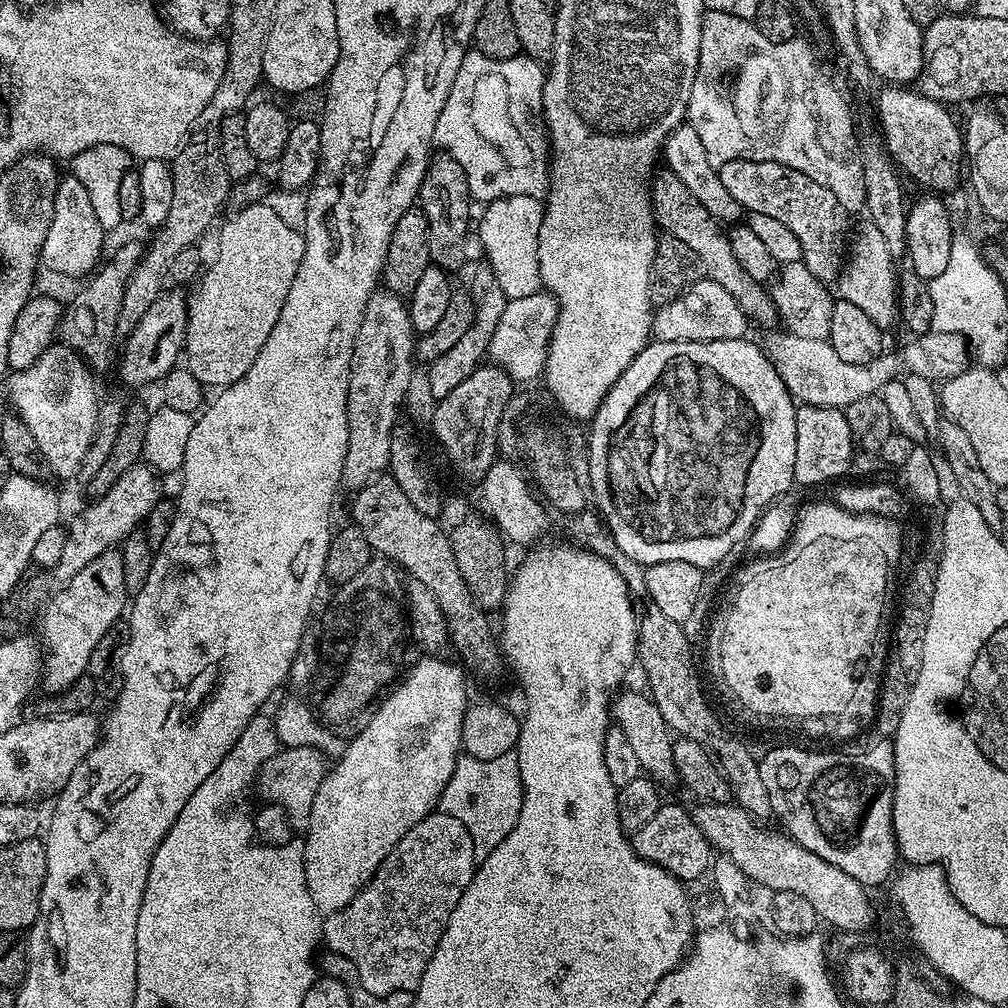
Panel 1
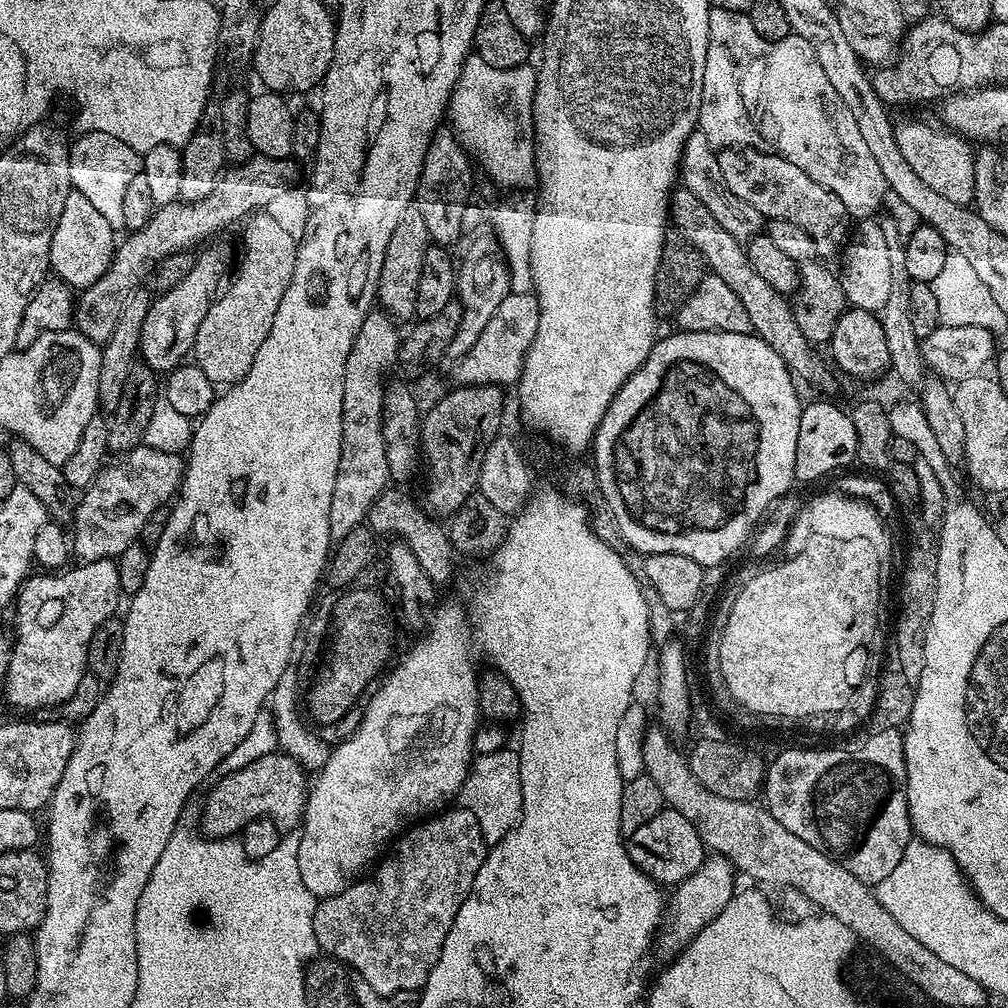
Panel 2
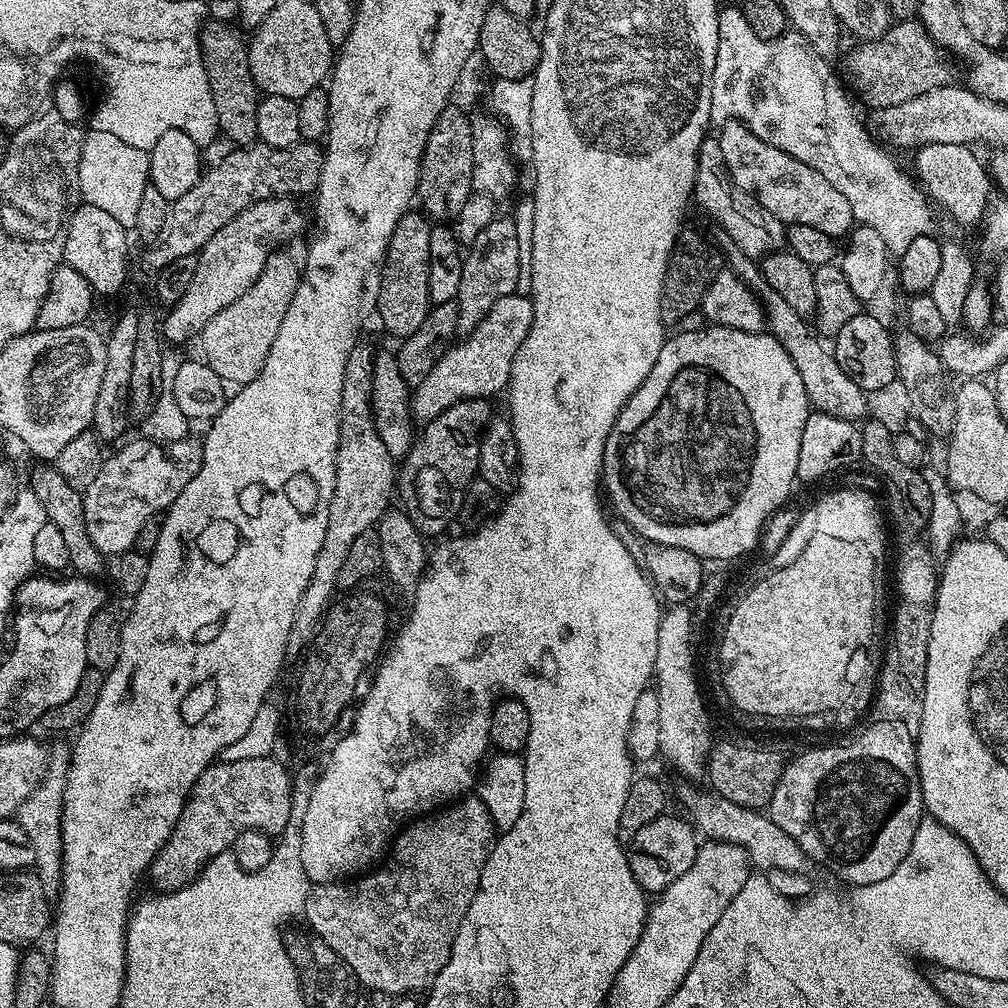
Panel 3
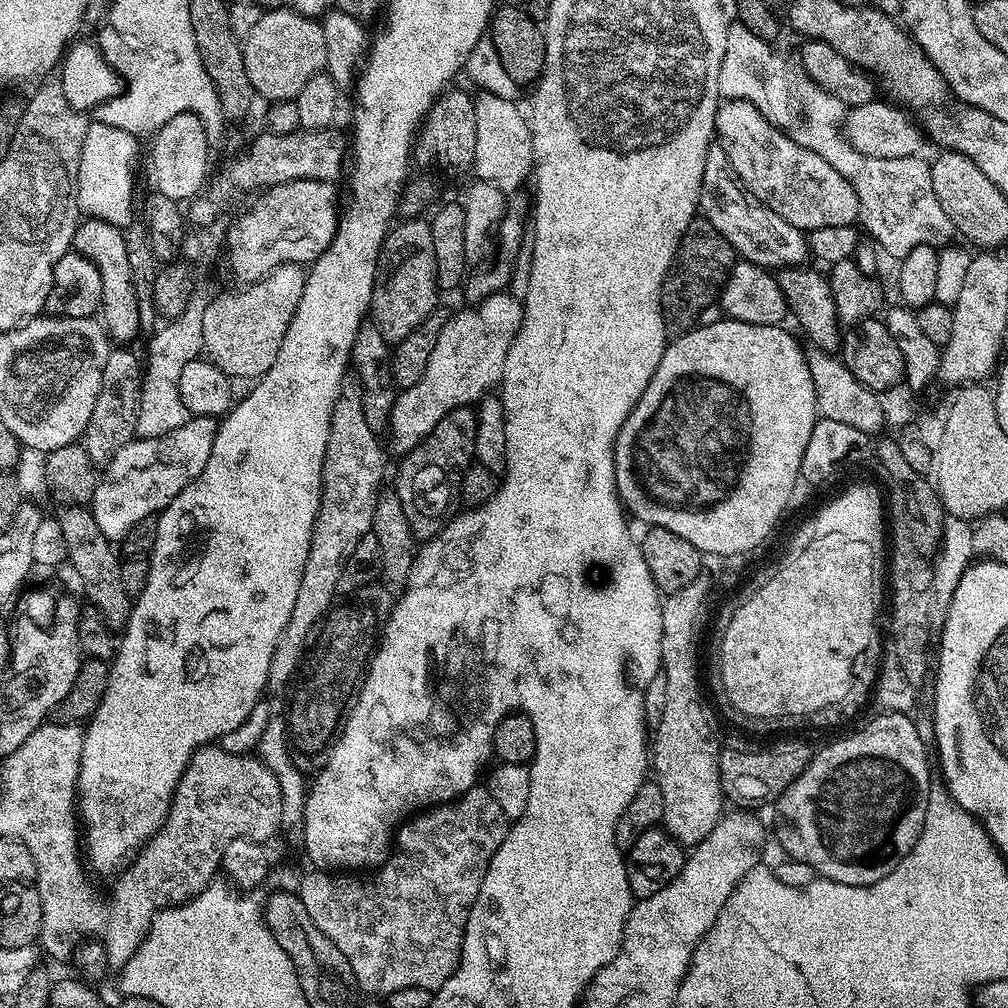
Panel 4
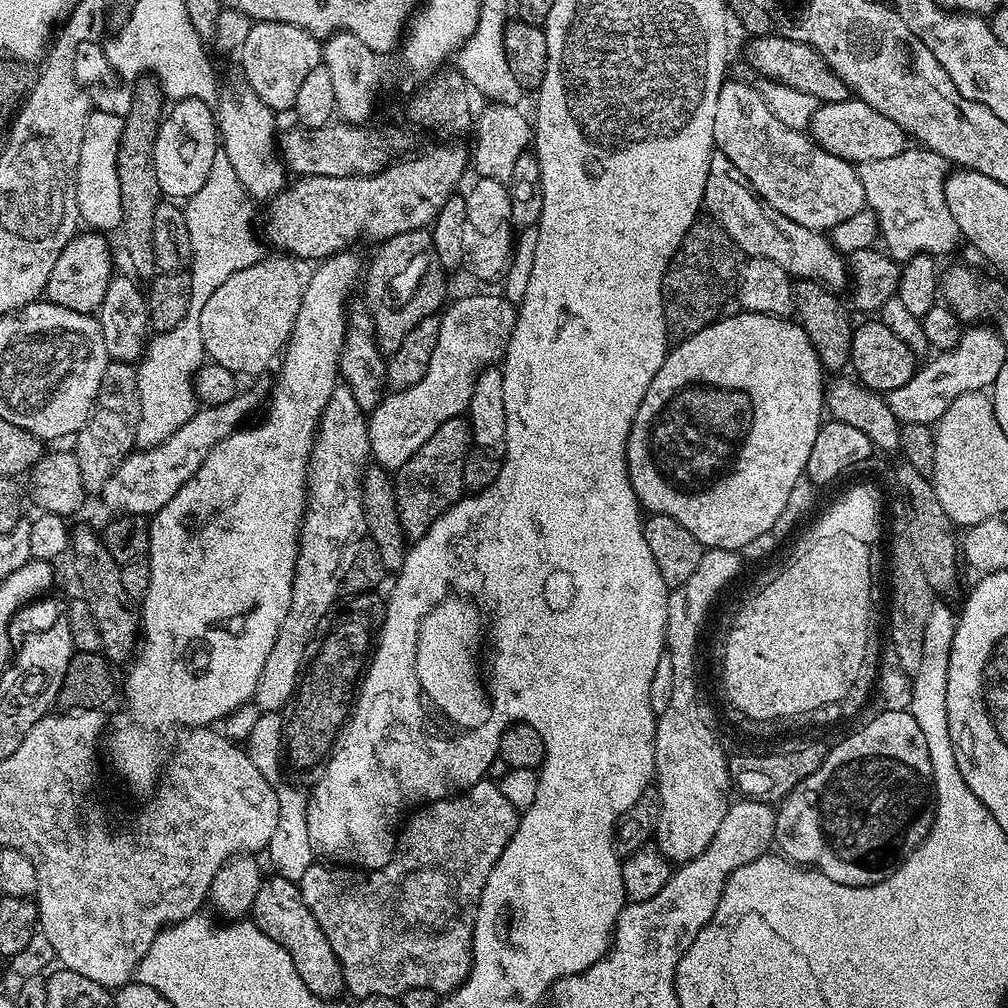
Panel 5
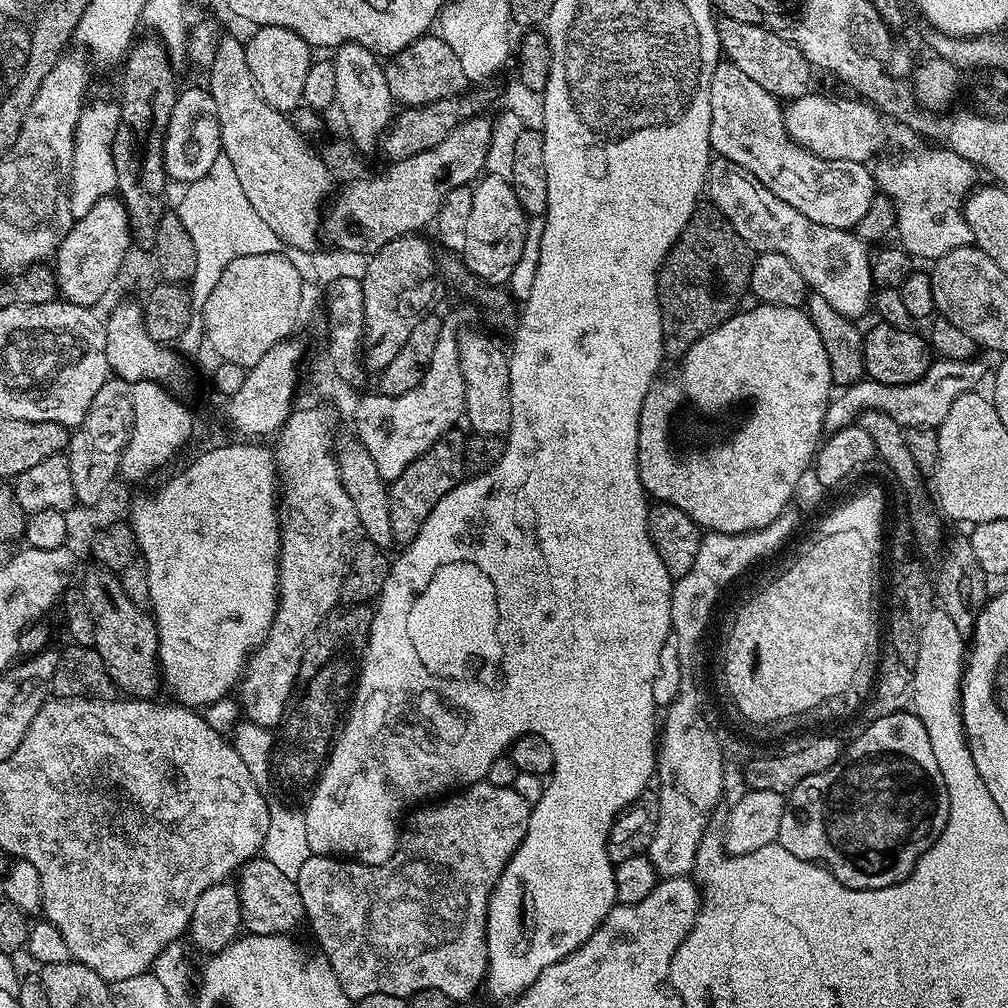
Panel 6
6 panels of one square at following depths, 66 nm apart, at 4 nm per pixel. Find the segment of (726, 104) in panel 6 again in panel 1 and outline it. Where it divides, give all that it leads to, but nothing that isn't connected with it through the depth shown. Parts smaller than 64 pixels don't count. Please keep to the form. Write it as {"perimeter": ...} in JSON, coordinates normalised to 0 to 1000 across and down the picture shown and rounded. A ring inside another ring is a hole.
{"perimeter":[[[729,159],[713,164],[712,170],[716,177],[716,185],[720,185],[720,188],[724,188],[724,196],[728,196],[728,200],[732,200],[743,211],[760,212],[762,215],[772,216],[772,220],[784,224],[788,236],[792,236],[794,252],[798,263],[804,268],[804,272],[808,272],[818,280],[825,280],[830,277],[839,255],[837,229],[841,226],[843,214],[822,187],[812,185],[812,181],[800,177],[800,173],[796,173],[792,169],[784,169],[784,165],[776,165],[772,161]]]}

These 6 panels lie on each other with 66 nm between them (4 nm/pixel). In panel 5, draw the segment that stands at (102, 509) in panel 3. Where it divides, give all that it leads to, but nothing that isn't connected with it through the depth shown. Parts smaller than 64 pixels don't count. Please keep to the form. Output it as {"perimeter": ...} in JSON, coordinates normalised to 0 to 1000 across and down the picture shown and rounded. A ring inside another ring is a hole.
{"perimeter":[[[236,389],[232,395],[218,403],[195,406],[184,422],[179,423],[163,439],[147,445],[136,445],[123,453],[117,466],[106,476],[99,489],[104,500],[113,508],[126,511],[152,511],[169,498],[173,490],[193,470],[204,456],[205,450],[239,424],[260,399],[257,391]]]}

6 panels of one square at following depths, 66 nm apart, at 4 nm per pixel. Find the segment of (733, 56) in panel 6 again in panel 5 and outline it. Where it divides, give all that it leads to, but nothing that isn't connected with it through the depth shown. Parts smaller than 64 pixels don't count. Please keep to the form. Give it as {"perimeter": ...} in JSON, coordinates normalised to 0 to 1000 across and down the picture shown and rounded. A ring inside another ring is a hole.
{"perimeter":[[[773,34],[752,36],[745,43],[742,48],[742,60],[746,63],[748,70],[759,75],[759,80],[779,83],[796,93],[804,93],[813,103],[826,103],[842,98],[843,92],[835,77],[827,73],[827,69],[815,58],[815,54],[812,54],[812,50],[796,42],[781,40]]]}

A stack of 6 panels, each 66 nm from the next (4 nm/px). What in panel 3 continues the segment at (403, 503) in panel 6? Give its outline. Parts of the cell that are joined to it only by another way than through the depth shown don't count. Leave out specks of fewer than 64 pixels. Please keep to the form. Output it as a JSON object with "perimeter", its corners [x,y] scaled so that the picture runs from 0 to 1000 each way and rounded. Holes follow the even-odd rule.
{"perimeter":[[[483,396],[459,397],[435,411],[416,426],[415,432],[409,438],[409,445],[400,454],[395,464],[395,496],[399,499],[400,507],[411,518],[418,532],[428,534],[436,528],[440,528],[456,511],[459,501],[460,488],[463,482],[476,466],[476,435],[480,424],[489,416],[490,409]]]}

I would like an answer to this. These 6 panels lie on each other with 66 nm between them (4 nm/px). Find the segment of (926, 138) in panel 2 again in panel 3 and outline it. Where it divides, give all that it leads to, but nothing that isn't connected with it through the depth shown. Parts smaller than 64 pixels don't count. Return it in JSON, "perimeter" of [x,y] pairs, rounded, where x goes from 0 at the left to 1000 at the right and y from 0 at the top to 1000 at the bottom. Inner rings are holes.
{"perimeter":[[[916,143],[907,151],[907,175],[916,189],[930,203],[933,201],[946,217],[954,222],[971,223],[976,217],[976,211],[980,209],[980,199],[985,193],[986,185],[977,160],[975,163],[964,151],[967,150],[958,143]]]}

